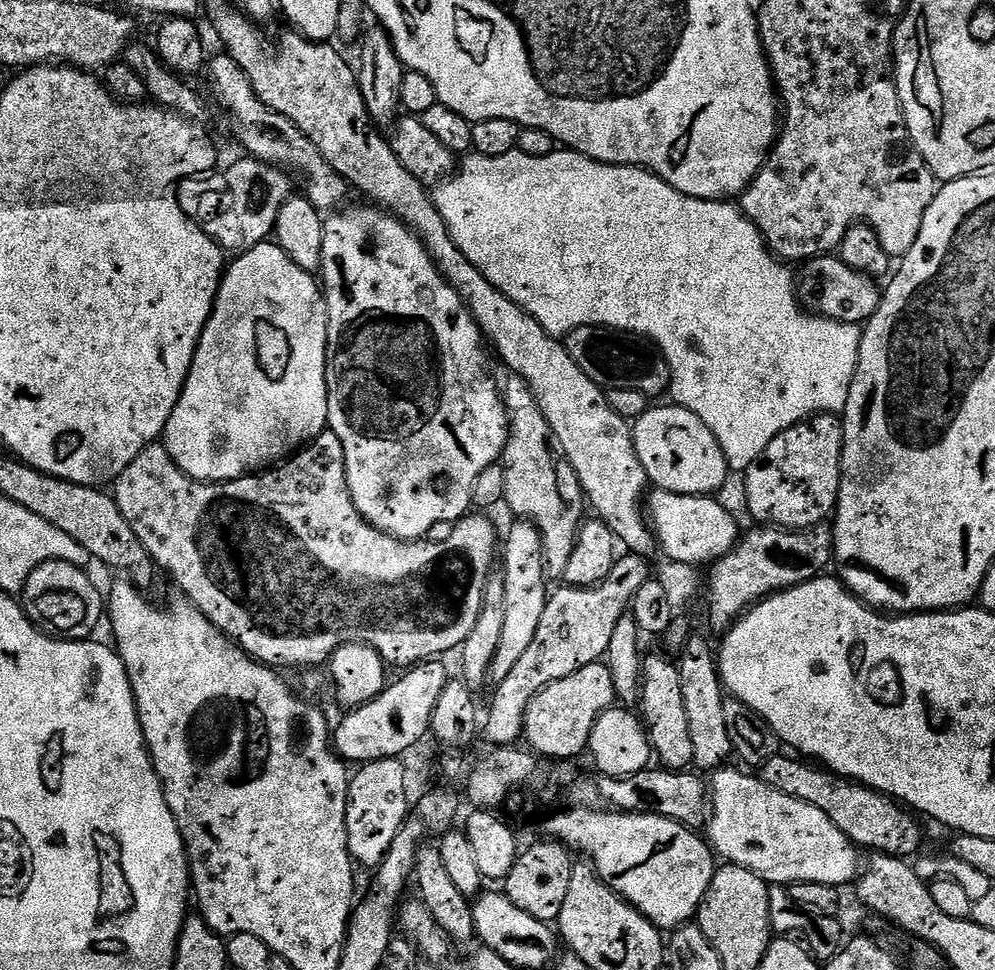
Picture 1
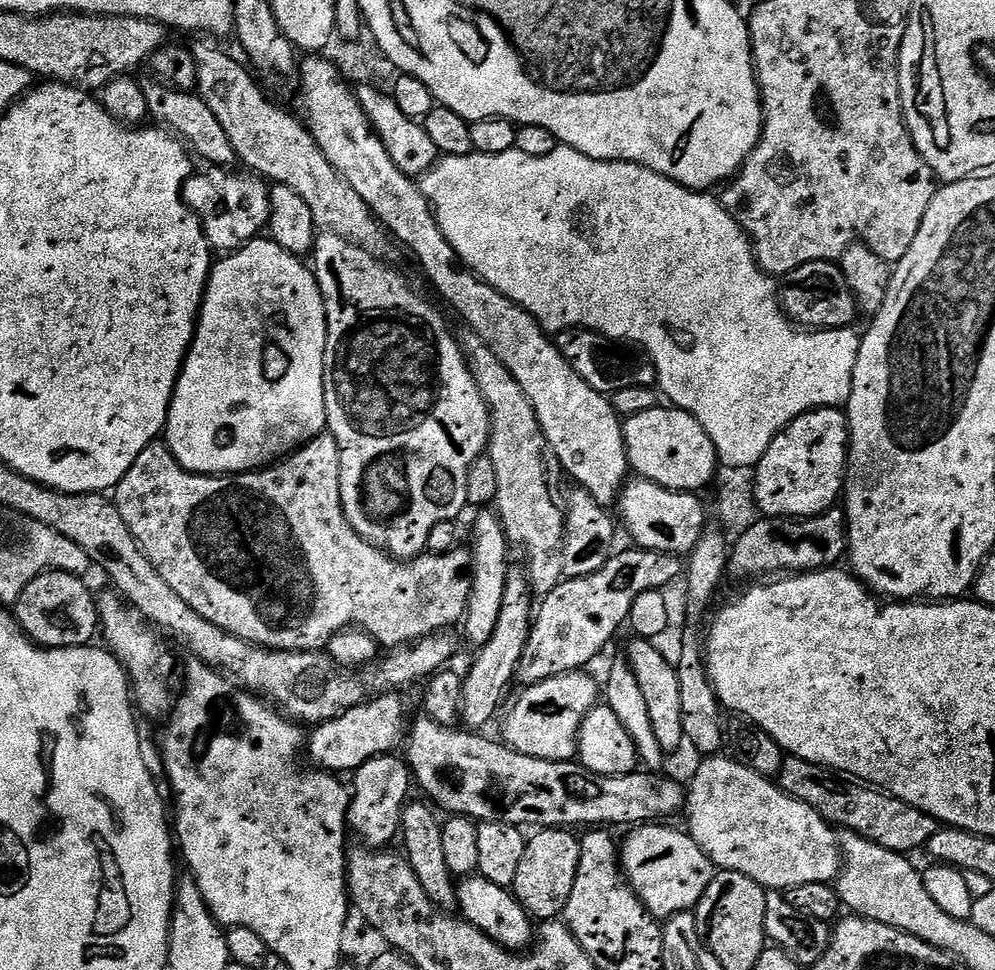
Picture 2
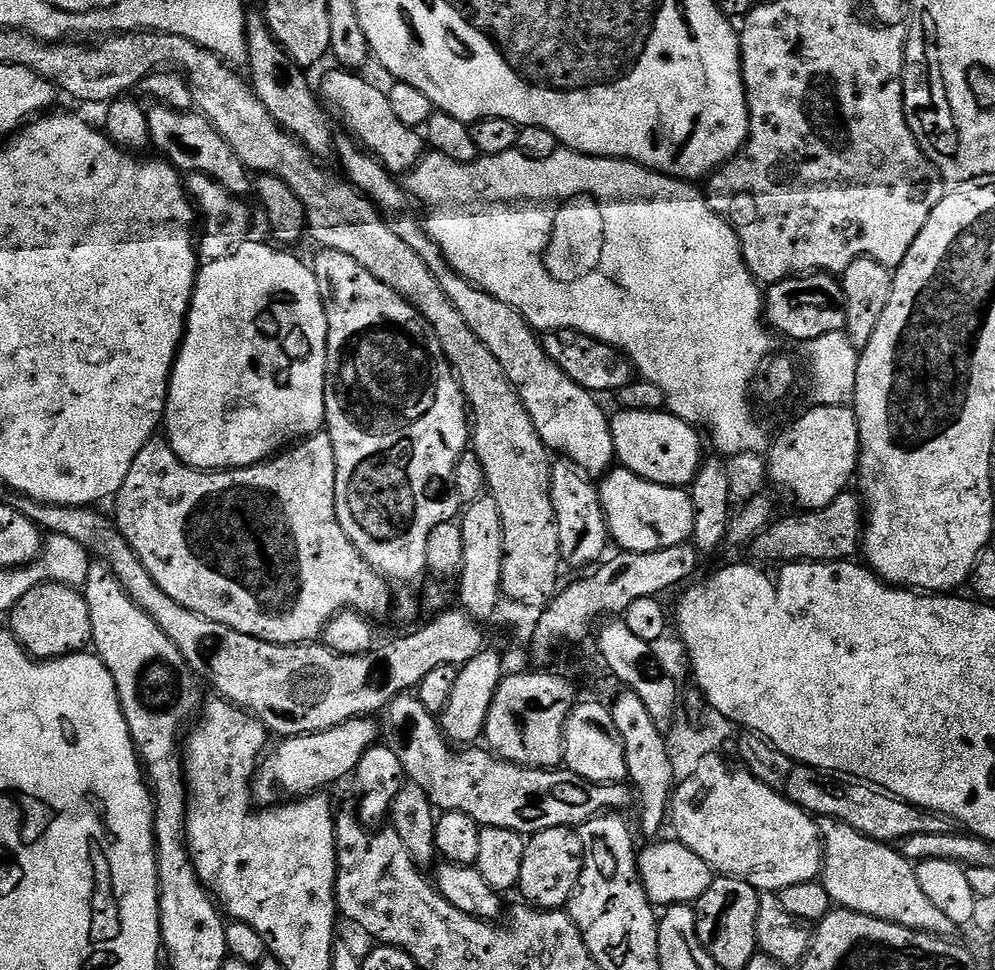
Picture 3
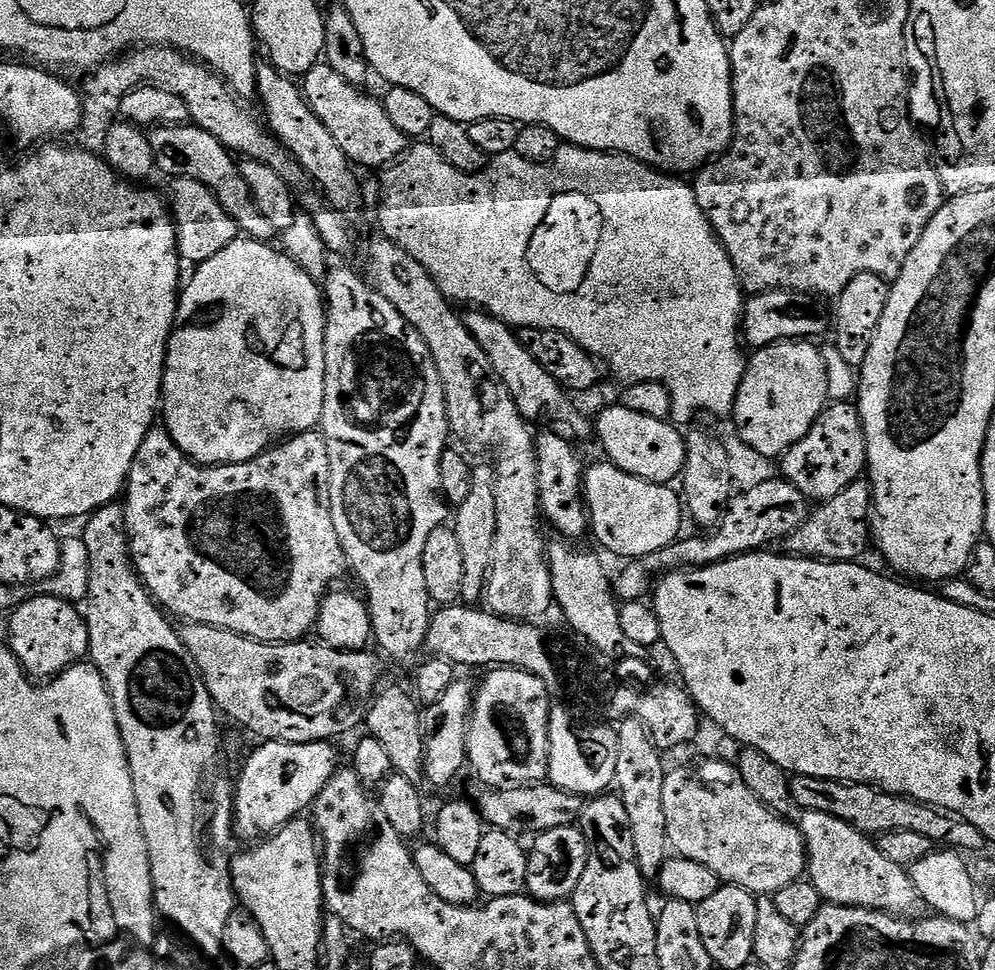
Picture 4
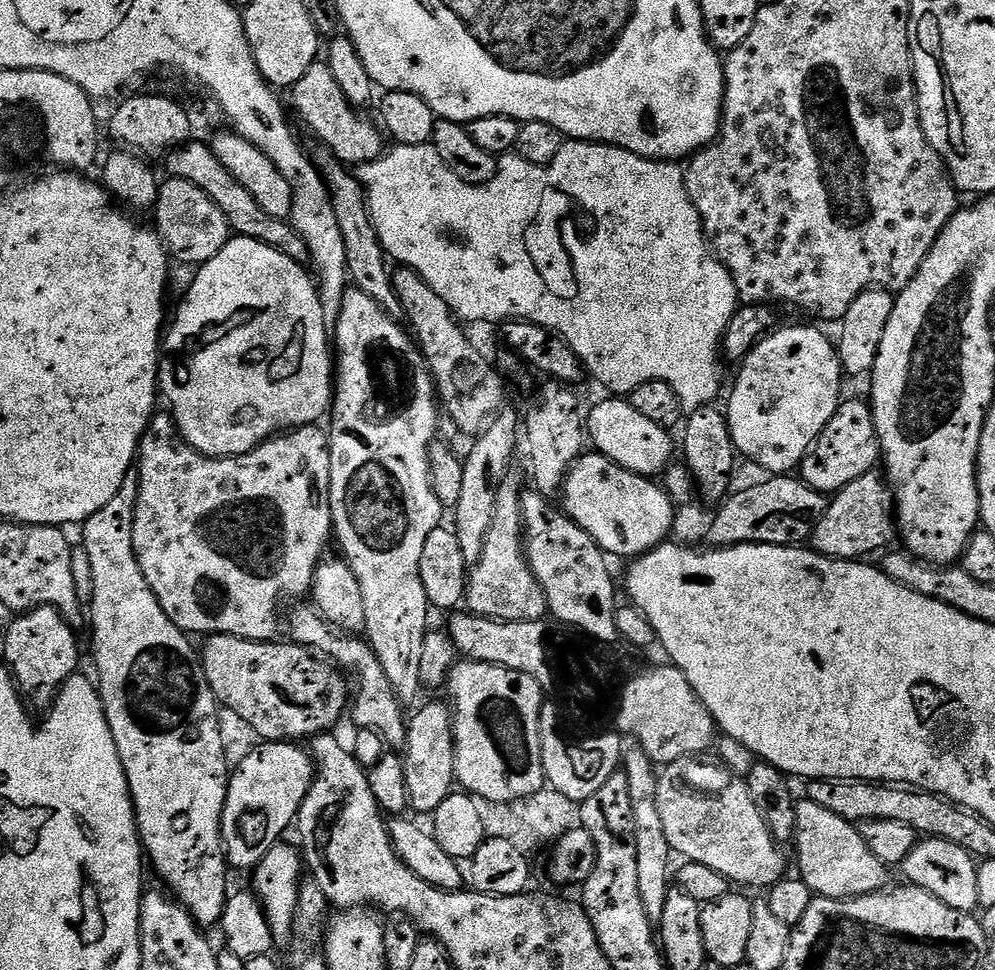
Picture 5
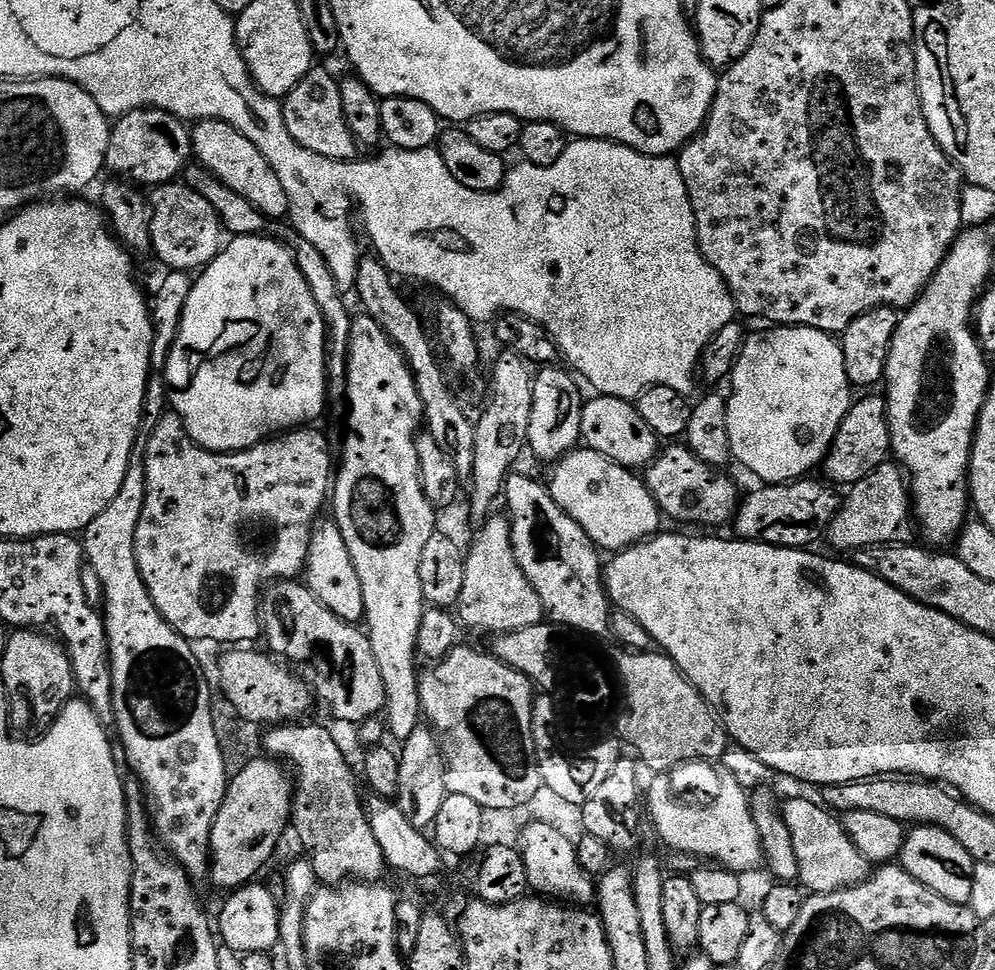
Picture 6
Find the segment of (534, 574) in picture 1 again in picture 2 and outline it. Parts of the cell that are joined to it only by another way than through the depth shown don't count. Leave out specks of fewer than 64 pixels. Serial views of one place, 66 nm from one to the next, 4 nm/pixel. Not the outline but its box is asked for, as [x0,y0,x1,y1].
[460,567,534,730]

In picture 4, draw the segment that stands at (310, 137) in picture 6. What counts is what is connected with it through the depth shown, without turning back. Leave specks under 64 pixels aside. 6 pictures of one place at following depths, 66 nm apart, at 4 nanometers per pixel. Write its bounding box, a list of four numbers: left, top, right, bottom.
[302,62,410,170]

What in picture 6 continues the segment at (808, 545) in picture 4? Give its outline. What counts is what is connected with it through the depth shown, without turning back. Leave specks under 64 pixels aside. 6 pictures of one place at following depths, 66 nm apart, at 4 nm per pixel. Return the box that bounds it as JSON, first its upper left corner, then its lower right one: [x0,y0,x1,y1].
[826,462,917,554]

